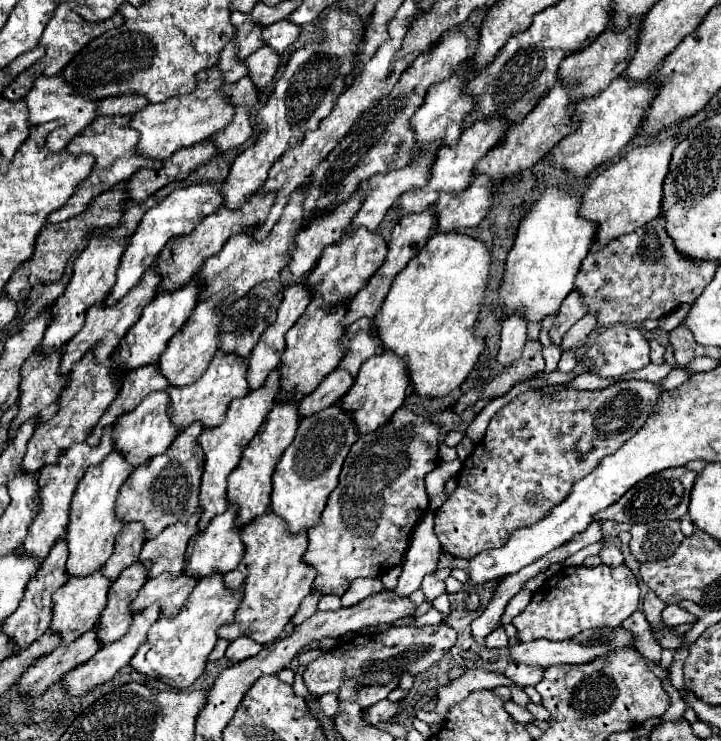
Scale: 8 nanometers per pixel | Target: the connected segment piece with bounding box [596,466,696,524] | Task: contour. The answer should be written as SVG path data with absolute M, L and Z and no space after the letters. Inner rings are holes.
M684 466L668 468L658 474L652 474L640 480L636 486L632 486L616 504L598 512L596 520L612 520L612 522L626 522L626 524L652 522L652 520L680 520L688 512L694 478L696 478L696 472L690 472Z

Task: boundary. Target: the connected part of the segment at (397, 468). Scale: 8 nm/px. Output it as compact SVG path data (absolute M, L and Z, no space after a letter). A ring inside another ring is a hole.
M400 406L394 416L370 434L362 434L352 446L348 460L344 462L344 472L340 472L340 484L328 496L328 504L320 516L320 524L308 530L308 550L304 560L318 570L314 580L314 590L322 594L342 596L352 580L360 576L380 576L388 568L402 564L402 556L408 548L412 528L424 516L428 508L428 494L424 490L424 476L432 472L438 458L438 438L440 426L430 422L426 416L414 414L410 408Z

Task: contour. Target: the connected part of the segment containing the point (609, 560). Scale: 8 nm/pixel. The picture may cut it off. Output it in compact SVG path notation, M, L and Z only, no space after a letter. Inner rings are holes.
M610 542L604 544L604 548L602 548L602 552L600 552L600 558L602 558L602 562L604 562L606 566L610 566L610 568L618 568L618 566L624 564L622 552L620 552L614 544L610 544Z

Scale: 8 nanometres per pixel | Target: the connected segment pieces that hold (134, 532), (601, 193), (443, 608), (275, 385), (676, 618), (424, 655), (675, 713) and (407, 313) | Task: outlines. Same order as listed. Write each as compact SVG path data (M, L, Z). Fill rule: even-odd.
M140 522L126 524L126 526L122 528L122 532L118 534L118 538L116 538L114 554L112 554L112 556L108 558L108 562L102 566L104 576L116 580L124 568L128 568L130 564L138 562L140 548L142 548L144 540L146 540L144 524L140 524Z
M670 136L662 142L638 146L630 150L622 160L610 164L590 182L588 190L584 190L582 196L580 214L598 224L596 238L600 240L600 244L608 244L622 234L634 232L662 212L662 184L668 174L672 150L680 140L680 136Z
M446 593L443 594L444 595L440 595L432 602L432 606L443 615L443 621L447 622L450 614L450 603L448 600L448 595Z
M280 368L272 370L268 374L268 380L252 390L248 396L244 398L236 398L230 402L226 418L220 426L216 428L204 428L204 432L200 434L200 444L202 450L206 454L206 462L204 462L204 474L202 474L202 488L200 488L200 506L204 508L198 528L204 530L208 526L208 520L212 520L212 516L224 512L228 508L228 498L226 498L226 478L230 476L230 472L238 466L244 448L248 446L248 442L254 438L254 434L258 432L258 428L262 426L264 418L268 416L268 412L272 410L276 396L280 392Z
M676 604L666 606L664 612L662 612L662 622L664 622L666 626L678 626L678 624L688 624L688 622L696 622L696 620L698 620L698 618L696 618L694 614L678 608Z
M440 622L436 626L402 626L390 628L380 634L356 634L352 640L342 642L340 646L324 652L312 660L304 670L304 684L314 696L324 696L328 692L338 694L344 680L356 680L358 686L376 686L388 684L392 676L412 674L418 676L436 664L452 646L456 644L456 630Z
M666 680L664 690L666 690L666 692L668 692L668 696L670 696L670 708L668 708L668 712L662 716L662 720L660 720L660 722L674 722L674 720L684 718L684 710L688 708L688 704L682 700L682 696L678 694L678 690L676 690L676 688L672 688L670 680Z
M436 232L418 256L414 256L406 268L396 276L392 288L378 312L376 332L382 346L396 352L406 360L412 386L422 396L444 396L458 388L474 368L480 352L484 350L484 338L476 336L474 326L484 302L484 294L490 280L492 250L482 240L476 240L458 232Z

